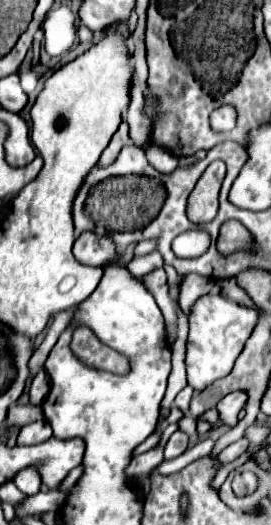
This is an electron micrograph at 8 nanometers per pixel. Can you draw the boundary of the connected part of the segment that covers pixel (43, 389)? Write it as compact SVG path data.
M42 370L32 380L31 383L31 404L39 406L50 391L50 381L47 373Z

